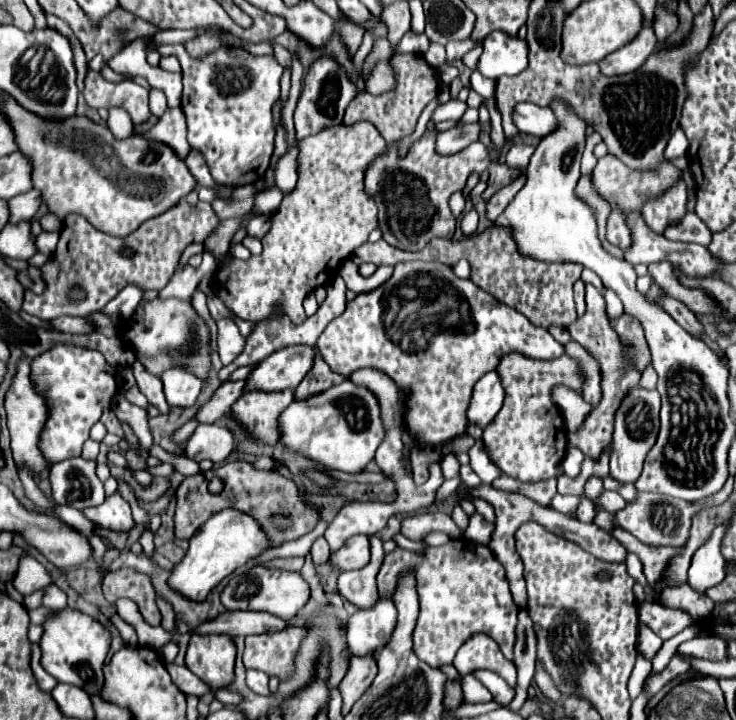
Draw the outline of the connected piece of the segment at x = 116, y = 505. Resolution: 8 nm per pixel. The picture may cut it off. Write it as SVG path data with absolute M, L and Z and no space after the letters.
M118 491L106 497L106 501L100 507L88 507L82 513L96 527L108 529L108 531L130 531L134 525L134 519L130 515L130 505L128 501L122 499Z

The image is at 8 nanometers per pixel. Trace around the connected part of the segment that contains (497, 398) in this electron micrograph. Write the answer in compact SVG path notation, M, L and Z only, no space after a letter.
M488 371L476 385L474 395L468 409L468 421L476 423L480 427L486 427L496 413L500 411L504 401L504 387L498 377L498 371Z

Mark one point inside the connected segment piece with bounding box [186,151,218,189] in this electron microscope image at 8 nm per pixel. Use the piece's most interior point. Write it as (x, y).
(194, 162)

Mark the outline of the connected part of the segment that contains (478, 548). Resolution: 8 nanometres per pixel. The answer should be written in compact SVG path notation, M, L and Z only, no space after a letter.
M454 539L440 547L426 547L422 553L396 547L392 553L384 555L376 577L380 597L392 599L398 577L408 571L414 571L416 575L416 591L420 599L420 615L412 633L414 653L424 663L432 667L450 665L454 653L474 633L490 635L504 657L514 661L518 607L512 601L502 563L486 545L468 539Z

